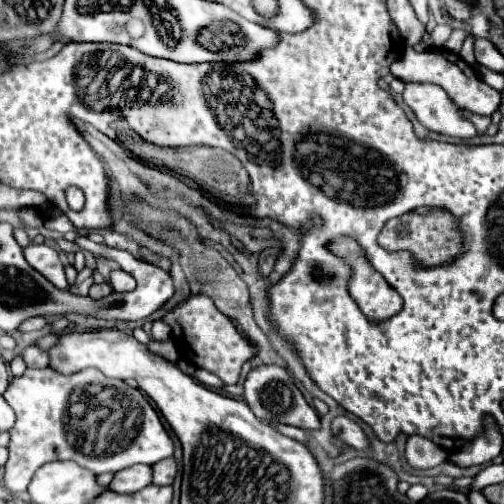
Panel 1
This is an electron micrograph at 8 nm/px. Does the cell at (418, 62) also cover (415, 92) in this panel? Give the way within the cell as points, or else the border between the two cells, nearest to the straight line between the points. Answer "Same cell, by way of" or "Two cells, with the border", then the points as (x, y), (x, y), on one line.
Two cells, with the border (406, 84), (417, 82), (439, 85), (439, 87), (442, 87), (442, 90), (447, 92), (449, 99), (458, 107), (458, 110), (464, 113)

